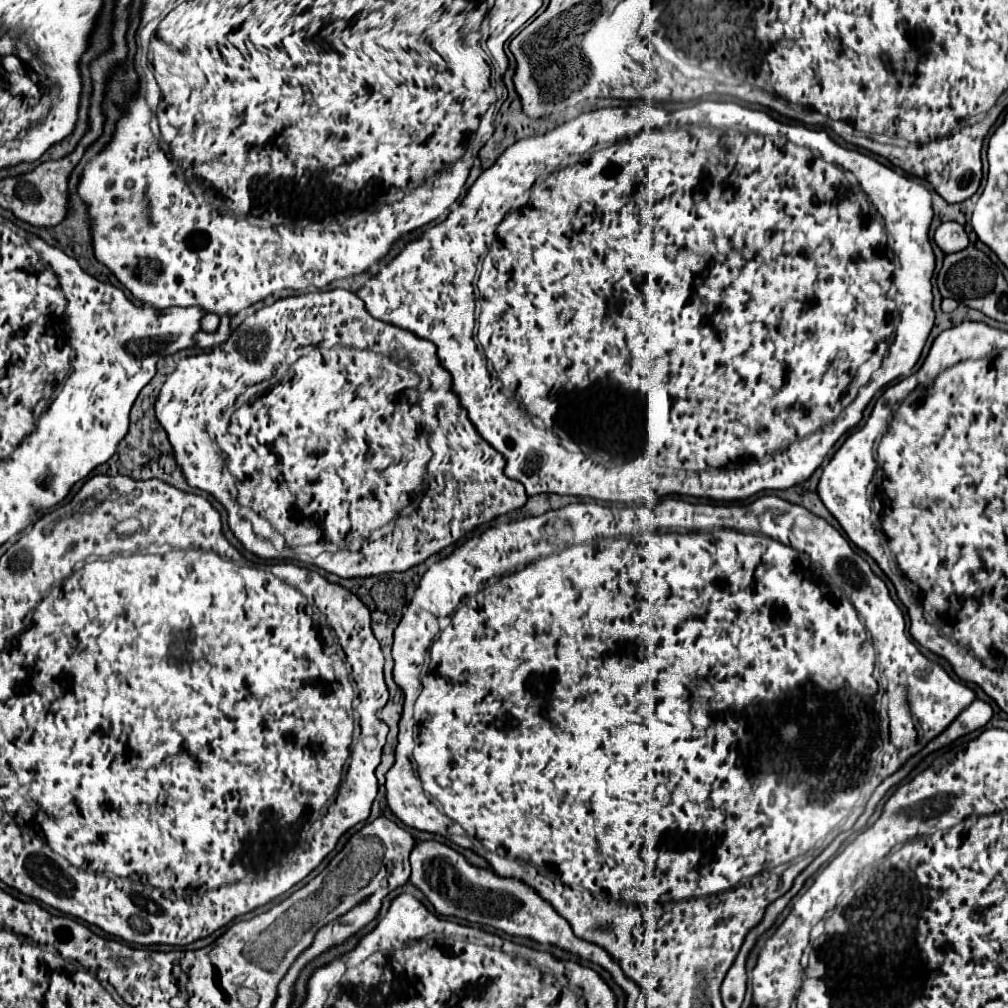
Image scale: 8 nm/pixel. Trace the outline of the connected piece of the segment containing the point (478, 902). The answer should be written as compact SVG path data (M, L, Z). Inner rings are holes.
M426 839L426 841L416 843L410 853L410 863L412 863L410 883L416 885L428 897L428 901L434 905L438 913L466 919L472 923L490 925L508 935L518 935L518 937L534 939L538 943L558 945L610 971L614 981L620 987L638 987L634 981L628 981L628 977L624 977L624 971L620 969L620 965L616 965L616 961L612 961L612 957L608 957L604 949L588 941L580 941L580 937L574 937L564 917L560 917L556 909L552 909L548 901L544 901L530 885L524 885L524 881L516 881L516 877L514 879L500 877L488 867L470 865L462 853L458 853L450 845L440 843L436 839Z

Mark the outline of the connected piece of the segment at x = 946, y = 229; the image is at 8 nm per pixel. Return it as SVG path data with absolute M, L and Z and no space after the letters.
M954 221L942 223L934 233L934 241L944 253L956 253L960 249L966 249L970 243L964 227Z

